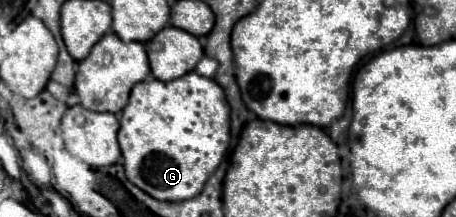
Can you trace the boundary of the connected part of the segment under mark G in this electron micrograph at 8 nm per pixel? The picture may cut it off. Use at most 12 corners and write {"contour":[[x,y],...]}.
{"contour":[[145,79],[121,113],[125,175],[203,191],[231,139],[223,89]]}

